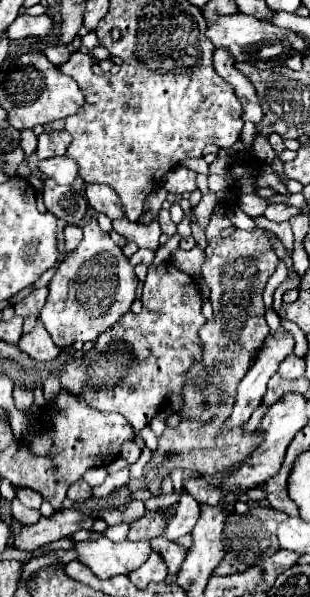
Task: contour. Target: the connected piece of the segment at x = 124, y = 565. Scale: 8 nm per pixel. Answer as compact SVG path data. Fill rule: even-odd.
M101 536L99 540L83 540L75 542L75 550L79 552L79 562L89 566L97 578L111 578L117 574L127 574L139 564L143 564L151 552L147 540L141 542L111 542Z

